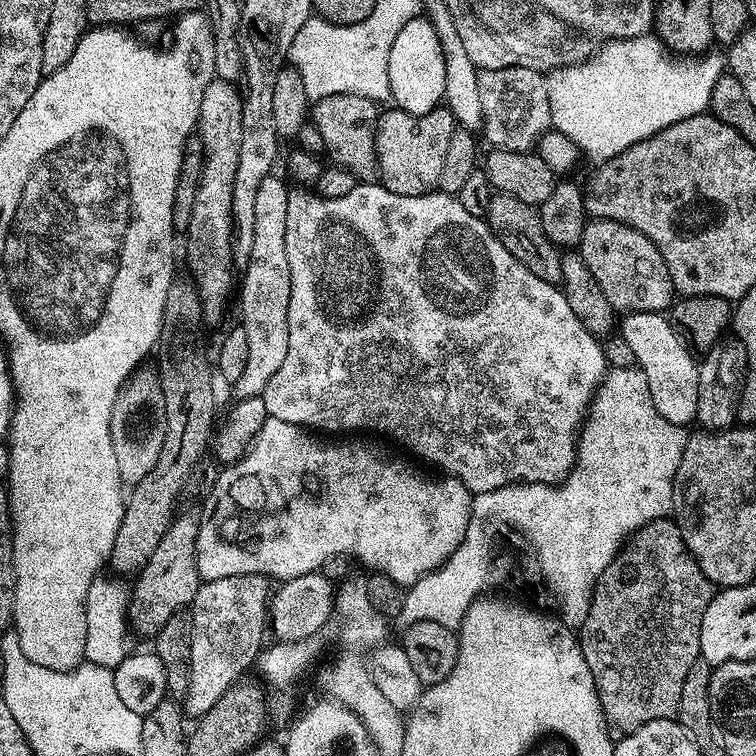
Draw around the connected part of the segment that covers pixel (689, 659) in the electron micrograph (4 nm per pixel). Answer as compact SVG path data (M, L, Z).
M675 519L655 520L628 537L610 566L597 578L590 614L586 614L586 622L578 629L582 658L586 658L586 666L590 666L598 702L609 729L627 734L638 730L638 726L646 726L646 722L670 720L676 716L678 698L682 698L682 682L686 682L690 666L701 659L702 614L706 614L706 606L710 606L713 595L714 586L692 557Z

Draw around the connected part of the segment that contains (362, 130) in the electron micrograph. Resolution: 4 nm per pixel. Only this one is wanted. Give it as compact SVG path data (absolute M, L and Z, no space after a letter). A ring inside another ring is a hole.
M353 92L330 94L315 101L310 108L310 123L317 128L325 142L325 153L331 163L346 169L362 184L374 184L380 179L378 160L374 150L376 133L377 101Z

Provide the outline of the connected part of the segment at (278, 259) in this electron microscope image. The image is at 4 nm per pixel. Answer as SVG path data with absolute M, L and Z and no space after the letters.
M273 174L262 178L258 186L254 202L254 242L250 246L250 254L246 257L248 269L242 272L242 279L238 284L238 300L240 296L239 327L246 330L246 339L250 349L250 359L238 382L230 386L230 392L240 400L263 393L266 382L274 378L274 373L282 367L286 358L286 346L290 346L290 330L288 329L288 311L290 310L290 261L286 258L286 202L288 201L289 185Z

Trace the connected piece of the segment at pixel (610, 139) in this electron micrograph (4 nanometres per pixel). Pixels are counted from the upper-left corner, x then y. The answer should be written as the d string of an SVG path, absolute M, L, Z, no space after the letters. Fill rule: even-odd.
M652 34L610 40L584 63L570 64L547 73L551 127L566 134L566 138L570 138L587 159L589 156L595 162L603 162L614 158L631 144L658 134L674 122L682 122L682 118L709 111L714 82L726 72L725 57L712 55L704 54L699 59L677 58L666 54L664 45Z

